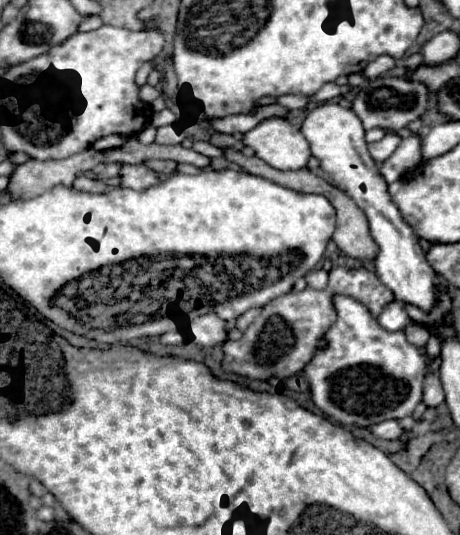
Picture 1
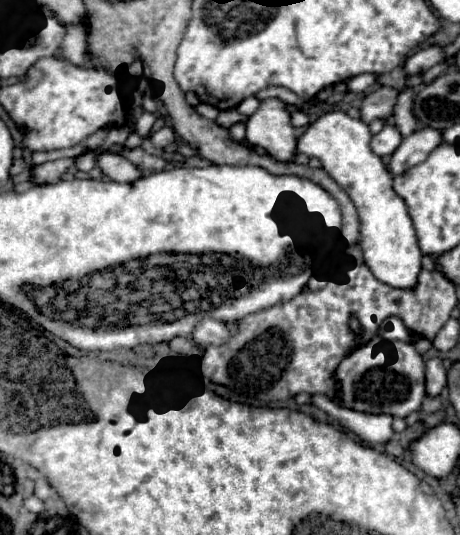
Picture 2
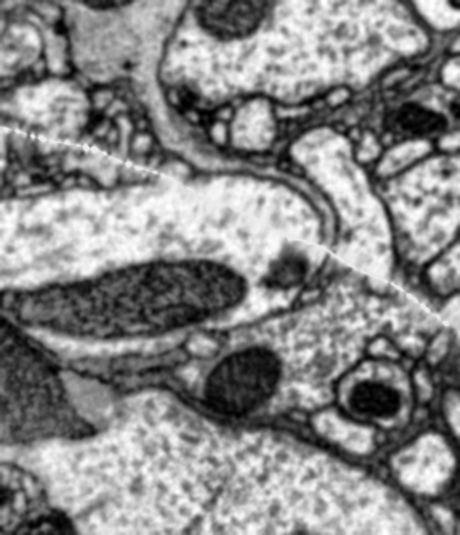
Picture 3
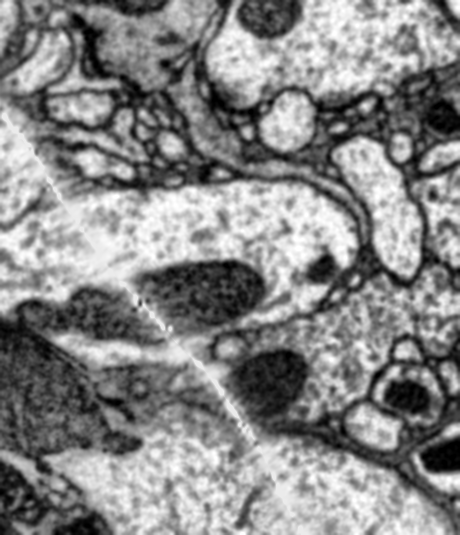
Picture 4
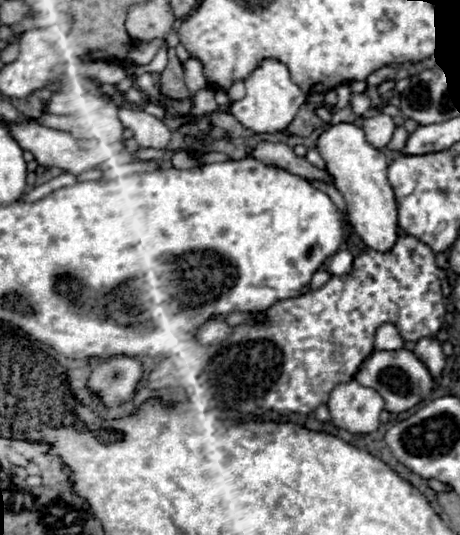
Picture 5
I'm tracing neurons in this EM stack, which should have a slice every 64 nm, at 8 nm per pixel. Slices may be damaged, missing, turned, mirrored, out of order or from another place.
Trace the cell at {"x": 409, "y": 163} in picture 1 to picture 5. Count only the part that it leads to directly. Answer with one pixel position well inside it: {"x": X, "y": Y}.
{"x": 434, "y": 138}

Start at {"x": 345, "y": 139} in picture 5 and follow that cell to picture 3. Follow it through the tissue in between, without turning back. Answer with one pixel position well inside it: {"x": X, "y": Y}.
{"x": 365, "y": 247}

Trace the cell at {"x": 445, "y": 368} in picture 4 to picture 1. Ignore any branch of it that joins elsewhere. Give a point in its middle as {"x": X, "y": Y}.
{"x": 434, "y": 393}

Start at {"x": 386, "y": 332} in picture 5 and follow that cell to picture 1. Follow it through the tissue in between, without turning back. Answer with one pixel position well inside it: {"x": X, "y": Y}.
{"x": 394, "y": 319}

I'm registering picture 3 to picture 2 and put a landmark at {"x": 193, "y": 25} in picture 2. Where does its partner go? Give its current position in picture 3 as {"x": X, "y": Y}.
{"x": 177, "y": 31}

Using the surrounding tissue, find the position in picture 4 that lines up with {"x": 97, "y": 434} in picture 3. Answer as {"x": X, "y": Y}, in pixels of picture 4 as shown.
{"x": 131, "y": 443}

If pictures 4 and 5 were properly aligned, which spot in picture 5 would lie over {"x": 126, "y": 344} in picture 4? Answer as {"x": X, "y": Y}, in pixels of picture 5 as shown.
{"x": 108, "y": 332}

